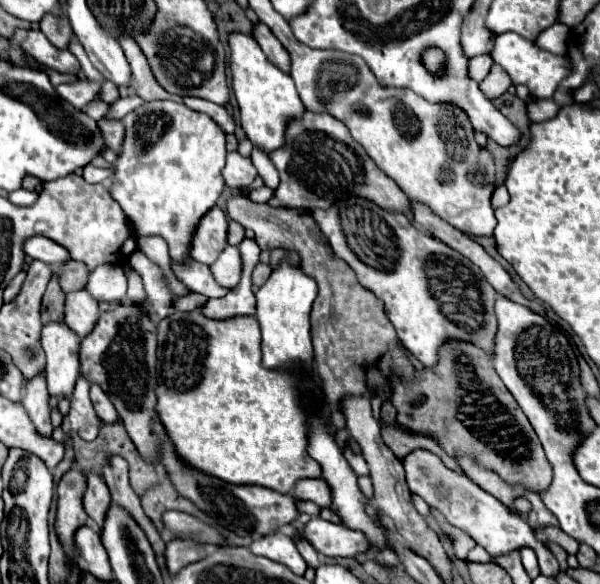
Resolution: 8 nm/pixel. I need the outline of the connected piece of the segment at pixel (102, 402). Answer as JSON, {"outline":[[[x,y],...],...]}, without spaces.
{"outline":[[[92,384],[92,388],[90,388],[90,398],[92,398],[94,410],[96,410],[96,414],[98,414],[100,420],[104,420],[104,422],[114,422],[114,420],[118,418],[116,408],[112,406],[110,398],[106,396],[106,392],[102,392],[102,390],[98,388],[98,384]]]}

